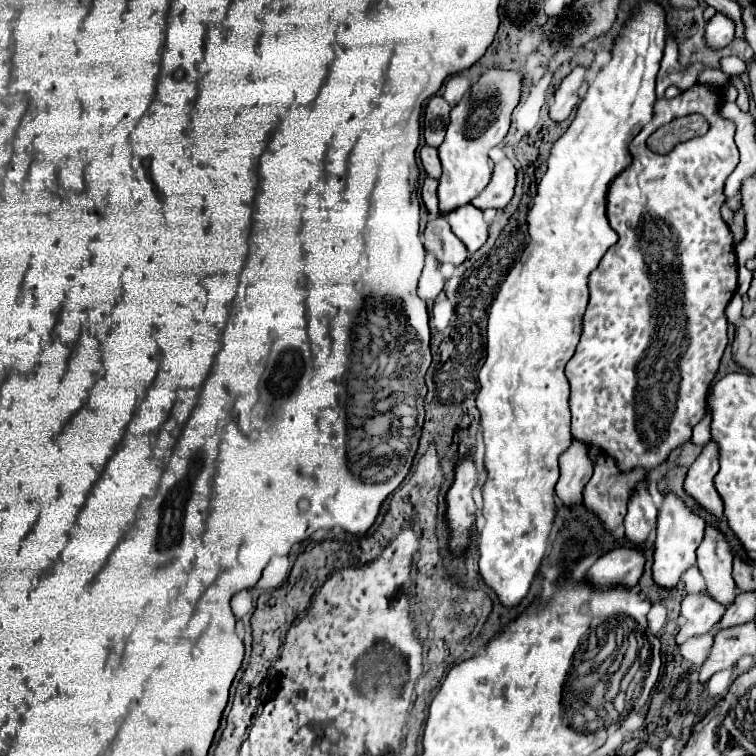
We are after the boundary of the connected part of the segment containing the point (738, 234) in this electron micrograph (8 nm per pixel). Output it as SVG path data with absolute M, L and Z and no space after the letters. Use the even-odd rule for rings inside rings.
M738 210L734 214L734 224L730 226L730 230L734 234L734 244L738 244L742 240L742 236L744 236L744 210Z

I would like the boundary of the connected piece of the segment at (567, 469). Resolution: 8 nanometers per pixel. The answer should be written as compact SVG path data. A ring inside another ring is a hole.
M578 438L560 456L560 480L556 484L556 496L566 504L582 502L582 490L592 478L594 462L590 460L590 446Z

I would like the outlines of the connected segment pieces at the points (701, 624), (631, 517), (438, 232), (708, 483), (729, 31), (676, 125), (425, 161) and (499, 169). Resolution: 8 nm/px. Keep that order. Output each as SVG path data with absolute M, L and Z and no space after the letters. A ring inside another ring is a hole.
M704 590L696 594L688 594L682 602L682 612L678 620L680 632L676 636L676 642L684 644L692 636L710 632L710 628L720 622L726 608L728 606L720 606L720 602L716 602L714 598L708 598Z
M642 480L636 484L636 488L630 496L628 514L624 518L624 528L626 528L628 540L634 544L642 544L656 524L656 514L658 514L658 510L652 502L646 480Z
M444 216L428 220L424 230L424 248L426 252L432 252L438 262L450 262L458 266L468 258L466 246L454 236Z
M708 442L702 448L702 454L696 458L696 462L690 466L686 482L684 482L684 490L702 506L706 508L710 514L714 516L722 516L724 514L724 506L722 506L722 498L714 488L714 476L720 468L718 464L718 446L716 442Z
M716 14L708 24L706 24L706 34L704 40L708 44L708 48L712 50L720 50L724 46L728 46L734 40L734 22L730 18L726 18L724 14Z
M698 114L676 118L670 124L658 128L652 134L652 138L648 138L648 148L652 152L666 154L678 142L684 142L684 140L690 140L690 138L696 138L696 136L702 136L702 134L706 134L706 130L708 130L708 122L704 118L700 118Z
M424 146L424 148L420 150L420 160L422 160L422 166L424 166L426 174L428 174L430 178L436 178L436 180L438 180L440 174L442 174L438 150L432 148L432 146Z
M502 160L494 166L494 174L492 174L486 190L482 190L472 200L472 204L480 210L504 208L512 200L514 188L516 188L516 168L510 160Z

